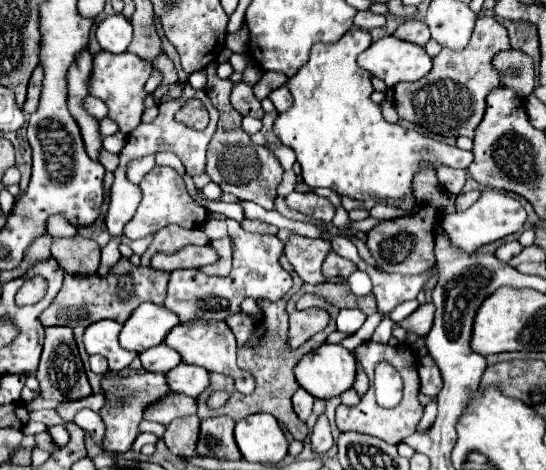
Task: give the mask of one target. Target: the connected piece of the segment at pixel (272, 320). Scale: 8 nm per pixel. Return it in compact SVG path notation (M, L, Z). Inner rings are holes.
M295 276L295 286L293 286L293 290L291 290L289 294L285 294L283 298L279 298L279 300L275 300L275 302L265 300L265 298L257 300L257 304L261 304L265 316L263 316L263 320L255 326L251 340L249 340L245 346L241 346L237 350L237 366L239 366L241 370L251 372L251 376L255 378L255 390L253 390L251 394L241 394L241 392L237 392L235 380L233 380L231 376L211 374L211 384L209 384L209 388L197 398L197 402L199 402L199 412L197 412L199 418L211 418L211 416L227 414L227 416L231 416L235 422L239 422L239 420L247 418L249 414L267 412L267 414L273 414L277 420L281 420L281 422L285 424L285 428L293 434L295 440L299 440L299 442L305 440L305 436L307 436L307 426L305 426L303 420L299 420L299 418L295 416L295 412L293 412L293 408L291 408L291 396L293 396L293 392L299 388L299 384L297 384L297 380L295 380L295 374L293 374L293 368L295 368L295 364L297 364L305 354L309 354L313 348L321 346L321 344L325 342L327 336L336 331L336 317L340 310L336 306L327 303L320 296L315 296L313 294L303 295L296 304L298 310L322 307L322 309L329 312L331 320L329 326L326 327L325 330L321 330L321 332L317 332L315 336L311 336L305 344L301 344L301 346L295 348L295 350L289 348L289 344L287 344L289 314L287 313L287 310L285 310L285 304L287 304L287 300L291 298L291 294L299 290L301 284L303 284L301 278ZM215 390L223 390L223 392L229 394L227 404L221 406L221 408L217 408L217 410L213 410L213 408L207 406L209 396L211 396Z

